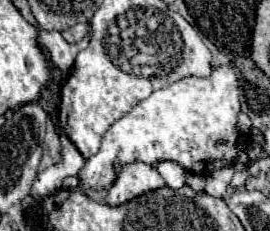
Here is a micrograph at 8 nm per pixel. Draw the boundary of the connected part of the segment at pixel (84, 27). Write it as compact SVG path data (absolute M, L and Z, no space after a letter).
M77 22L73 28L67 28L67 30L63 30L61 34L63 34L63 38L65 38L65 42L69 42L69 44L77 44L77 42L81 42L85 36L87 36L87 32L89 32L89 22Z

